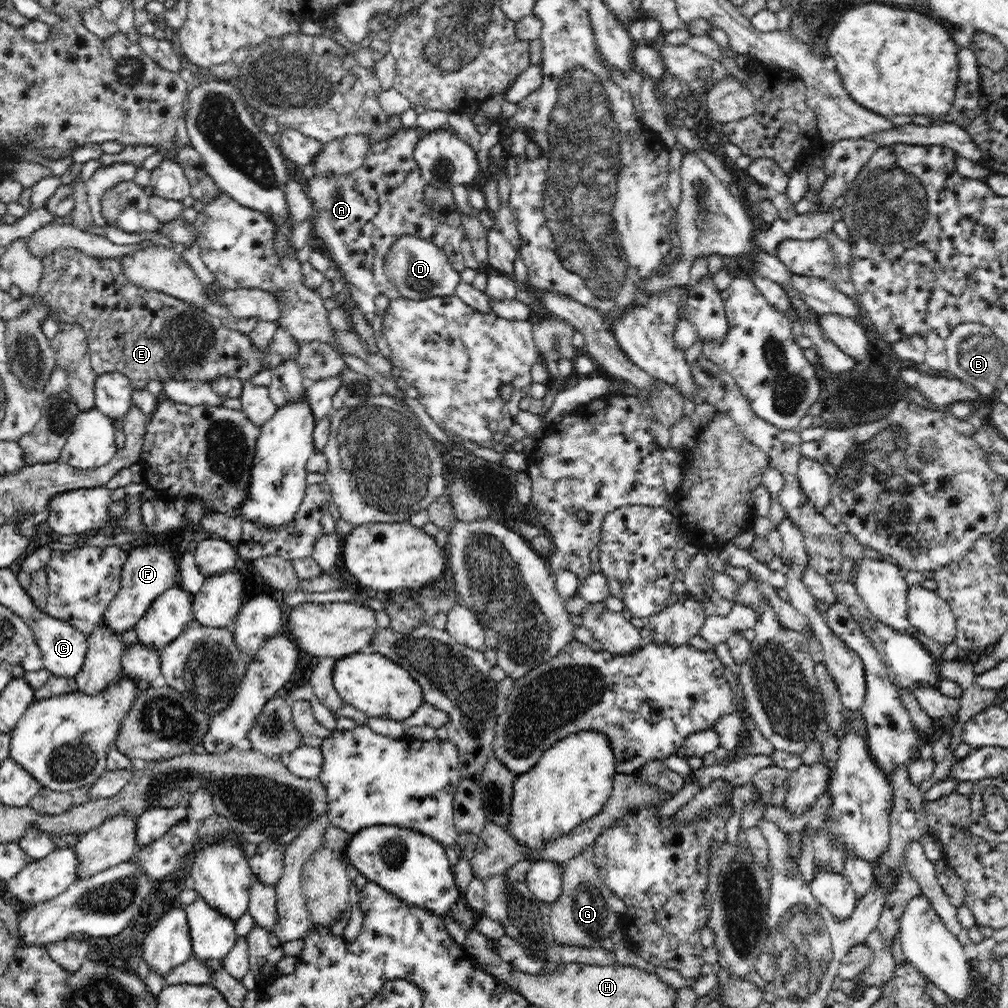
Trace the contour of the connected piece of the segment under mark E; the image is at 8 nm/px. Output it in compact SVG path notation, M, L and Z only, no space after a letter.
M62 248L56 249L46 256L40 256L40 260L44 265L42 270L42 278L39 282L38 297L46 303L53 315L62 323L68 323L71 325L79 325L87 336L87 343L89 348L89 360L91 361L91 366L93 370L98 374L104 372L118 371L124 376L129 378L132 388L144 388L146 389L146 384L150 380L164 380L164 378L177 378L178 380L197 380L202 382L207 382L208 380L214 380L218 378L219 375L226 375L228 378L236 378L238 380L249 379L252 375L260 373L261 369L266 369L267 367L278 367L284 362L290 362L290 360L296 361L297 352L299 351L300 342L298 342L294 337L288 334L285 328L279 327L274 335L274 342L265 350L260 351L252 345L250 337L248 335L242 334L241 332L229 329L223 325L220 317L210 315L204 309L198 309L198 307L192 306L192 304L186 304L180 299L172 297L172 295L162 296L160 291L145 291L142 287L132 284L128 277L124 274L123 266L121 265L121 259L116 258L98 258L98 257L88 257L81 250L76 248Z

